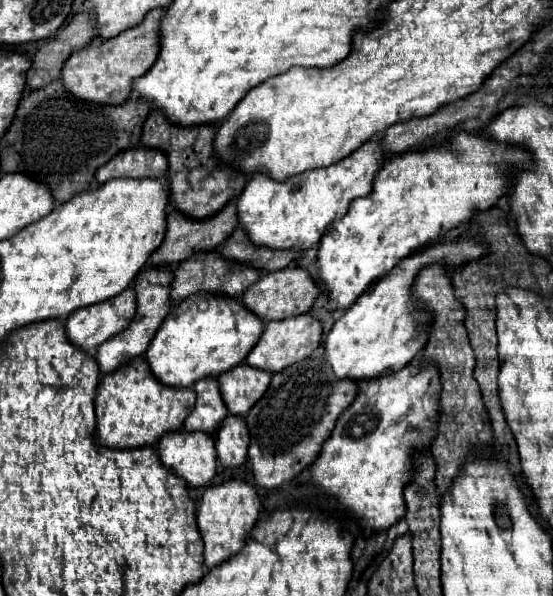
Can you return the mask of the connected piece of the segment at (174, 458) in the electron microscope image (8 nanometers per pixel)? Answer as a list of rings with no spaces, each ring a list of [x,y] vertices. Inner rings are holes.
[[[185,430],[165,434],[157,452],[163,466],[181,476],[191,488],[207,486],[215,476],[217,452],[211,434],[185,434]]]

